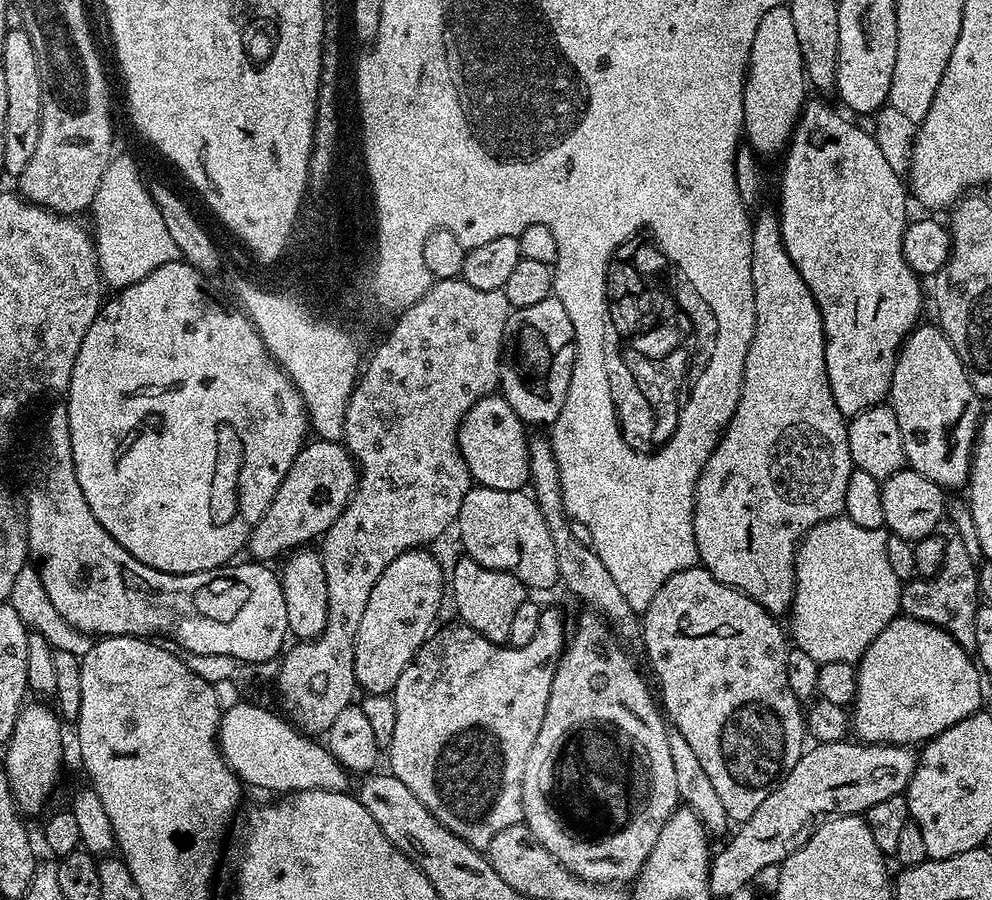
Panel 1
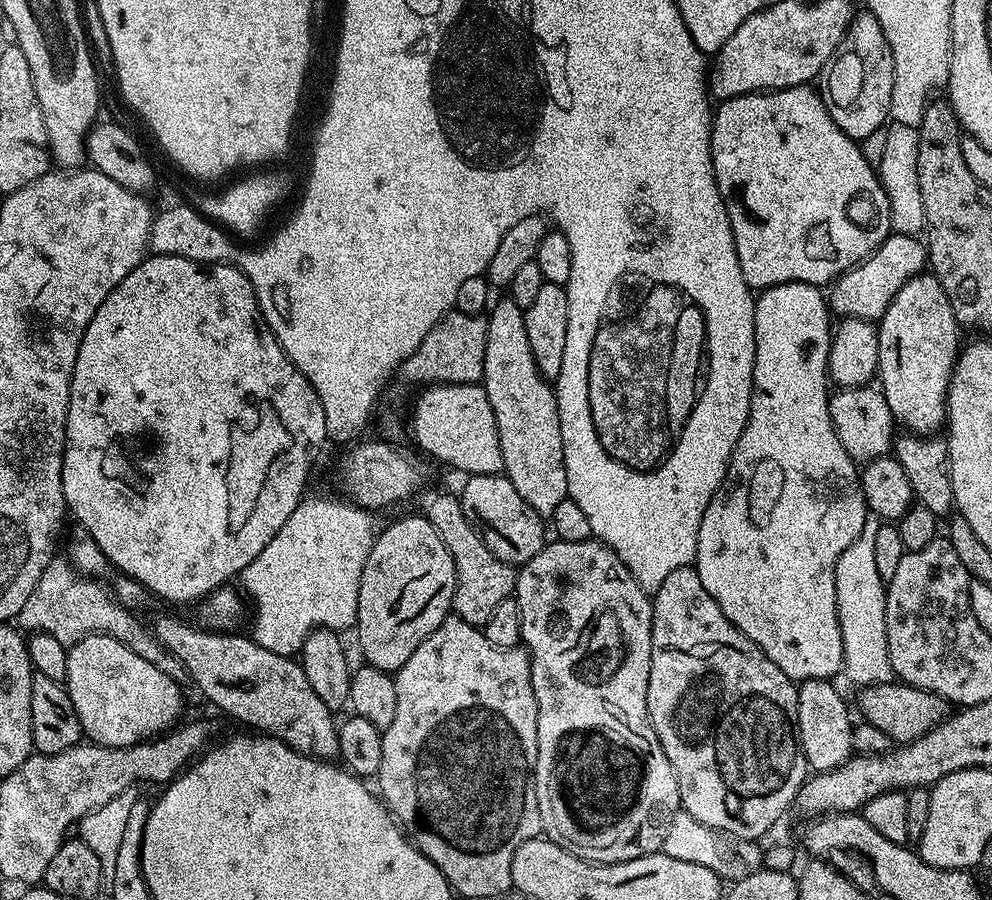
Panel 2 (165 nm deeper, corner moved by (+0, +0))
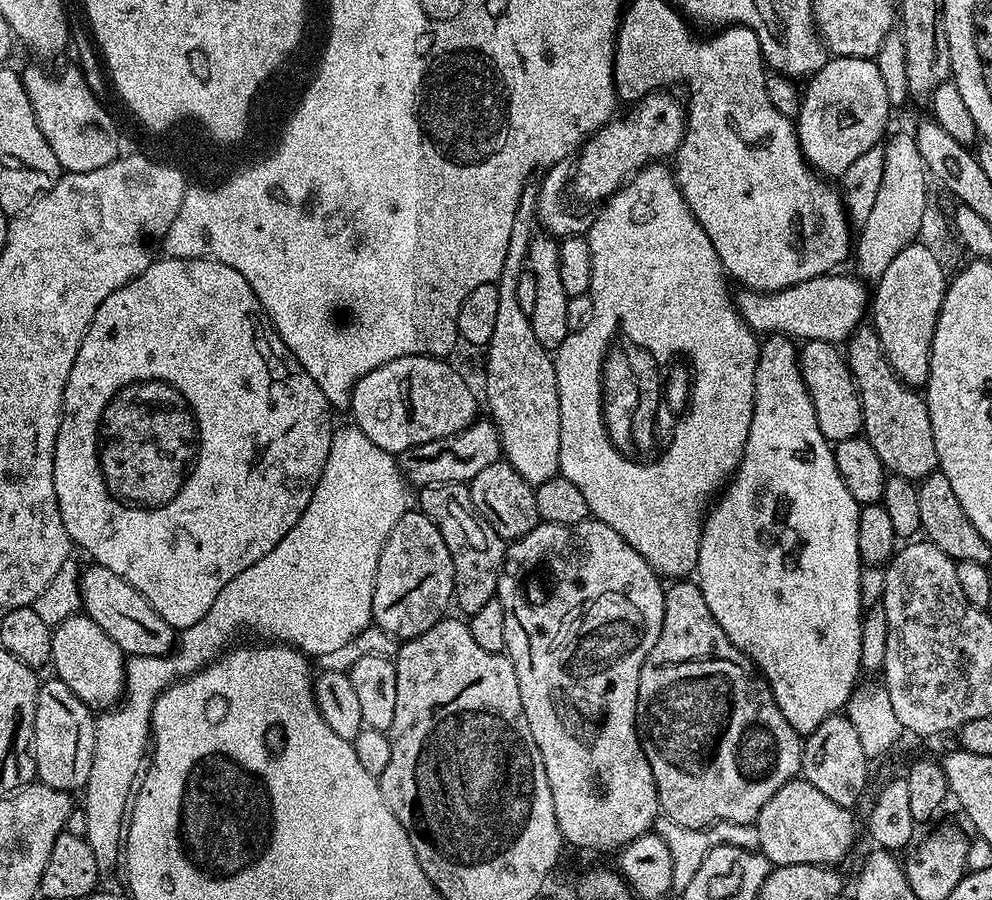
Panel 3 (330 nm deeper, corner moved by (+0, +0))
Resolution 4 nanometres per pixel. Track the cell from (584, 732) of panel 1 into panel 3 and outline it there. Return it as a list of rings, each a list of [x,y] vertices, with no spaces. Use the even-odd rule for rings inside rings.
[[[595,518],[570,526],[541,522],[534,530],[530,530],[530,534],[511,541],[504,553],[504,570],[498,578],[496,595],[502,602],[502,610],[506,610],[506,655],[514,666],[514,674],[518,674],[518,694],[522,694],[522,710],[526,714],[530,734],[534,734],[538,754],[542,754],[542,766],[546,766],[546,778],[550,782],[550,794],[554,798],[554,818],[558,818],[558,826],[565,841],[576,848],[620,850],[625,844],[647,833],[653,827],[656,816],[661,814],[660,794],[656,789],[654,774],[636,732],[640,671],[646,662],[646,654],[654,650],[654,642],[658,642],[658,634],[662,634],[666,588],[660,583],[661,577],[648,565],[646,558],[642,558],[642,554],[638,554],[638,550],[634,550],[634,546],[630,546],[630,542],[626,542],[626,538],[618,534],[618,530],[610,530],[610,526]]]

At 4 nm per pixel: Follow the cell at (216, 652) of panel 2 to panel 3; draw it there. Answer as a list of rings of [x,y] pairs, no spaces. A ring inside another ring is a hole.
[[[93,563],[92,568],[84,568],[79,578],[81,605],[83,611],[129,657],[133,656],[166,656],[173,651],[178,639],[177,633],[162,619],[158,610],[146,602],[146,598],[130,582],[126,582],[114,570],[106,570],[102,565]]]

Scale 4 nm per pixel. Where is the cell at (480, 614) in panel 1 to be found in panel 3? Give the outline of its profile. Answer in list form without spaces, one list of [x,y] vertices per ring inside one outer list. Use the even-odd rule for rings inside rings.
[[[434,482],[423,485],[418,492],[419,511],[425,512],[438,526],[454,562],[454,604],[471,618],[486,602],[497,599],[498,578],[504,570],[506,542],[488,527],[472,508],[472,494],[468,484]]]

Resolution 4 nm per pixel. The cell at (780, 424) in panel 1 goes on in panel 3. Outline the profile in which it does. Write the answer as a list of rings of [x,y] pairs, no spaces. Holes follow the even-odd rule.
[[[779,334],[769,335],[765,340],[768,341],[760,344],[760,357],[756,360],[756,393],[752,403],[752,421],[748,431],[752,440],[748,440],[744,472],[738,473],[736,484],[732,484],[728,492],[728,500],[724,500],[720,508],[714,508],[707,513],[700,530],[700,549],[694,576],[702,590],[702,598],[706,598],[706,606],[710,606],[710,614],[714,614],[726,638],[730,638],[730,642],[734,642],[738,650],[748,655],[748,659],[756,665],[763,679],[767,680],[768,685],[772,687],[772,693],[782,714],[786,714],[786,722],[790,722],[790,726],[794,726],[796,732],[807,734],[818,727],[826,717],[837,715],[847,705],[853,688],[858,684],[856,672],[852,668],[857,670],[861,667],[862,604],[844,604],[844,616],[824,616],[824,628],[808,628],[808,588],[840,588],[840,584],[844,584],[844,540],[848,540],[844,532],[852,528],[852,544],[857,544],[856,510],[861,505],[857,504],[850,490],[846,490],[846,482],[842,482],[836,465],[833,445],[824,437],[818,426],[818,418],[812,405],[812,395],[809,394],[808,387],[804,384],[800,373],[797,345],[789,337]],[[808,663],[821,664],[824,668],[804,668]]]

